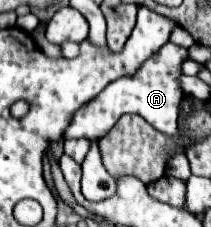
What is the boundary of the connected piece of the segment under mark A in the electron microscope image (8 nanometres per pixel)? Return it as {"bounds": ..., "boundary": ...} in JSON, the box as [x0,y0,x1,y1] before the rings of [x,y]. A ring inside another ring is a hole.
{"bounds":[65,42,187,140],"boundary":[[[167,42],[151,58],[147,58],[135,74],[123,76],[123,78],[111,82],[97,98],[83,104],[71,116],[71,122],[65,130],[65,138],[99,140],[127,112],[143,116],[153,128],[157,128],[165,136],[177,136],[177,132],[179,132],[177,108],[179,108],[179,96],[183,96],[183,90],[179,86],[183,60],[187,60],[187,48],[179,48],[177,44]]]}

